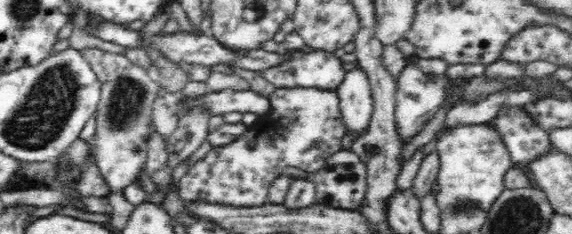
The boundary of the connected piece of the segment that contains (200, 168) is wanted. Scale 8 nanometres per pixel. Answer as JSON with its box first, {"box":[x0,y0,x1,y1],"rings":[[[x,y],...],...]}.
{"box":[181,85,349,206],"rings":[[[303,85],[282,86],[275,87],[274,91],[267,97],[269,108],[264,116],[258,115],[256,125],[251,129],[249,126],[245,126],[245,130],[239,133],[232,141],[227,144],[213,146],[205,157],[194,163],[193,167],[189,169],[187,174],[181,179],[181,198],[182,200],[193,200],[196,198],[204,198],[214,203],[224,203],[233,206],[257,206],[268,202],[269,187],[276,181],[278,176],[282,176],[284,169],[303,169],[304,173],[312,175],[316,173],[324,164],[329,155],[332,155],[335,151],[342,148],[342,137],[349,131],[347,121],[344,120],[342,110],[340,110],[340,98],[338,97],[337,88],[322,88],[320,86],[306,87]]]}

